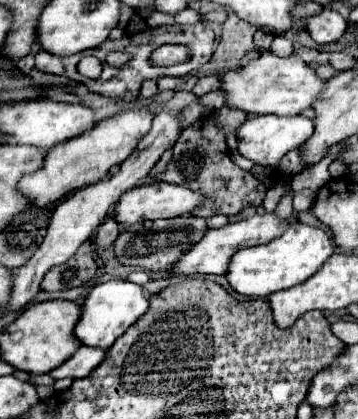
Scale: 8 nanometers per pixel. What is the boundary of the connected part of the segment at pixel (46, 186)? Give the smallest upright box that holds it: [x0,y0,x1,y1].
[19,108,153,210]

